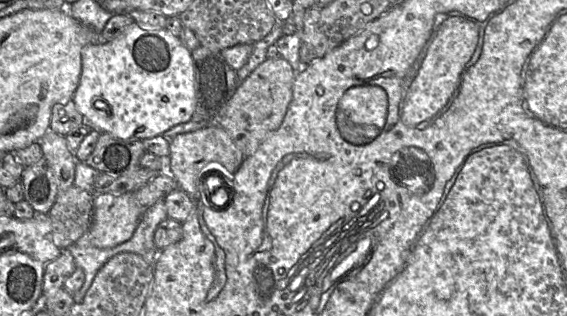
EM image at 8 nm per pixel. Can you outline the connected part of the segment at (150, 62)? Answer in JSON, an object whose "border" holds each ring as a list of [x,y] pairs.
{"border":[[[133,22],[119,37],[114,40],[99,44],[86,45],[81,50],[81,74],[79,84],[75,90],[72,100],[77,111],[83,116],[83,125],[90,126],[92,130],[96,130],[100,133],[109,133],[112,136],[121,139],[145,140],[153,138],[162,135],[164,132],[178,124],[190,121],[195,109],[195,99],[196,77],[191,51],[183,45],[179,37],[173,35],[166,28],[147,29]]]}

